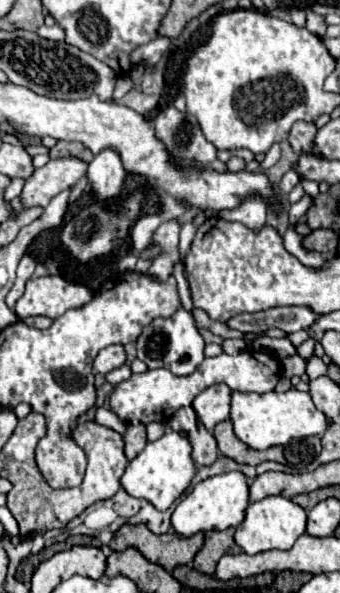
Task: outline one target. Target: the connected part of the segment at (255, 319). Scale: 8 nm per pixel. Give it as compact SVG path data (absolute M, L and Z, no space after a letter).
M285 306L285 308L269 308L255 314L239 314L227 320L229 328L249 332L265 332L269 328L281 328L287 334L297 330L307 330L319 316L303 306Z

